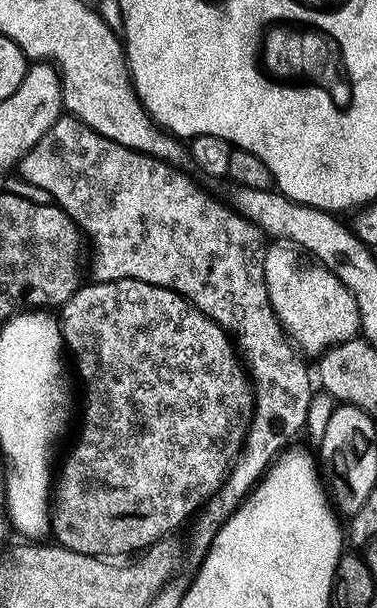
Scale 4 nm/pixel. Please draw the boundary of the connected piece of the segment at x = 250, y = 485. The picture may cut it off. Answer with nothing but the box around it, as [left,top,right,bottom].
[20,113,315,569]

